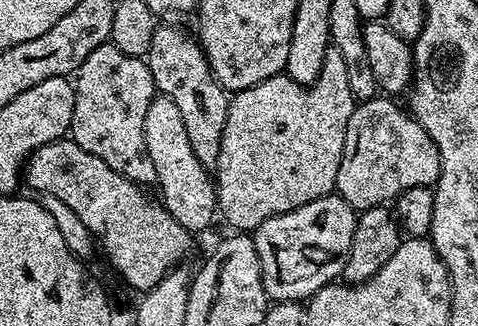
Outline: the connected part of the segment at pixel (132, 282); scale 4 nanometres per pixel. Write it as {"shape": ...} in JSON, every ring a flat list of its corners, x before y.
{"shape":[[64,137,41,145,41,149,31,152,30,159,25,164,25,183,28,183,35,191,64,203,73,214,79,218,79,223,91,235,99,238,111,267,138,293,152,291,154,287,165,278,170,271,176,270,179,263,191,251,192,232,186,231,158,198,150,199,140,184,134,183,129,177,109,169,101,157,93,157,81,145,77,145,74,139]]}

